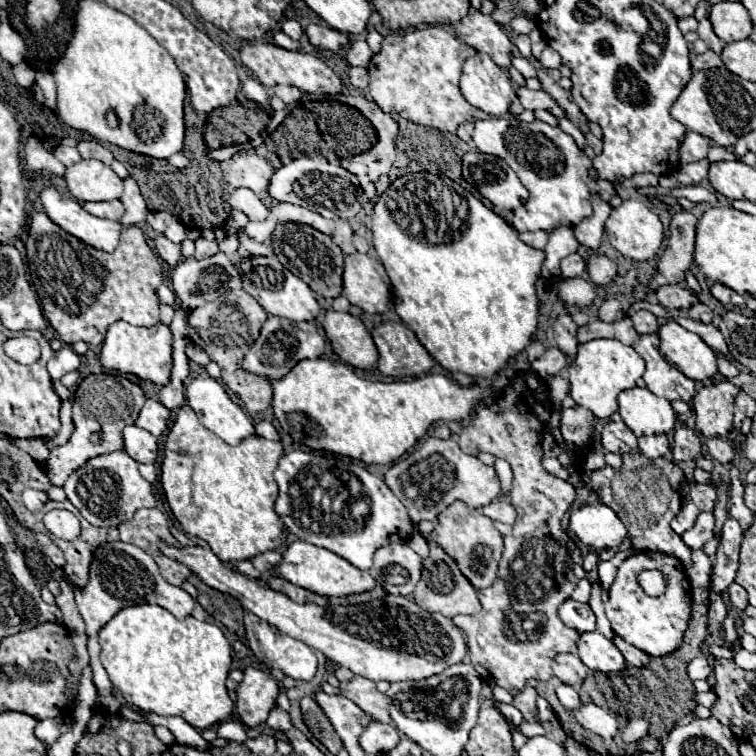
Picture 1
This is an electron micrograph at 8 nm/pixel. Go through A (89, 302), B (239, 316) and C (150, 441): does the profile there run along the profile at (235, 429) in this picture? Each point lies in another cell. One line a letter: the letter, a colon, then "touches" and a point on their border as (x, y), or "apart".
A: apart
B: touches (243, 408)
C: apart

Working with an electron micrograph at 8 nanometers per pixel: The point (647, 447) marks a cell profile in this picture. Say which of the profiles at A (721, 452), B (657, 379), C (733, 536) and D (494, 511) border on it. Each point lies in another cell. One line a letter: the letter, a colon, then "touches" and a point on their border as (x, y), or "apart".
A: apart
B: apart
C: apart
D: apart

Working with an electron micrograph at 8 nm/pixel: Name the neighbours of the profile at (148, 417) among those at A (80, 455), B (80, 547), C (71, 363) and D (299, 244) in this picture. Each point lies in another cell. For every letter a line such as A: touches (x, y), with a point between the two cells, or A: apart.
A: touches (140, 410)
B: apart
C: apart
D: apart

